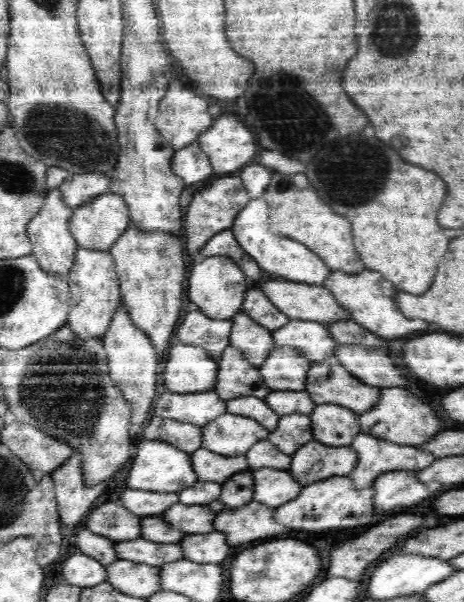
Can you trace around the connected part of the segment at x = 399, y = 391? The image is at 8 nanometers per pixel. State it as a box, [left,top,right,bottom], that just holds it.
[358,387,447,445]

